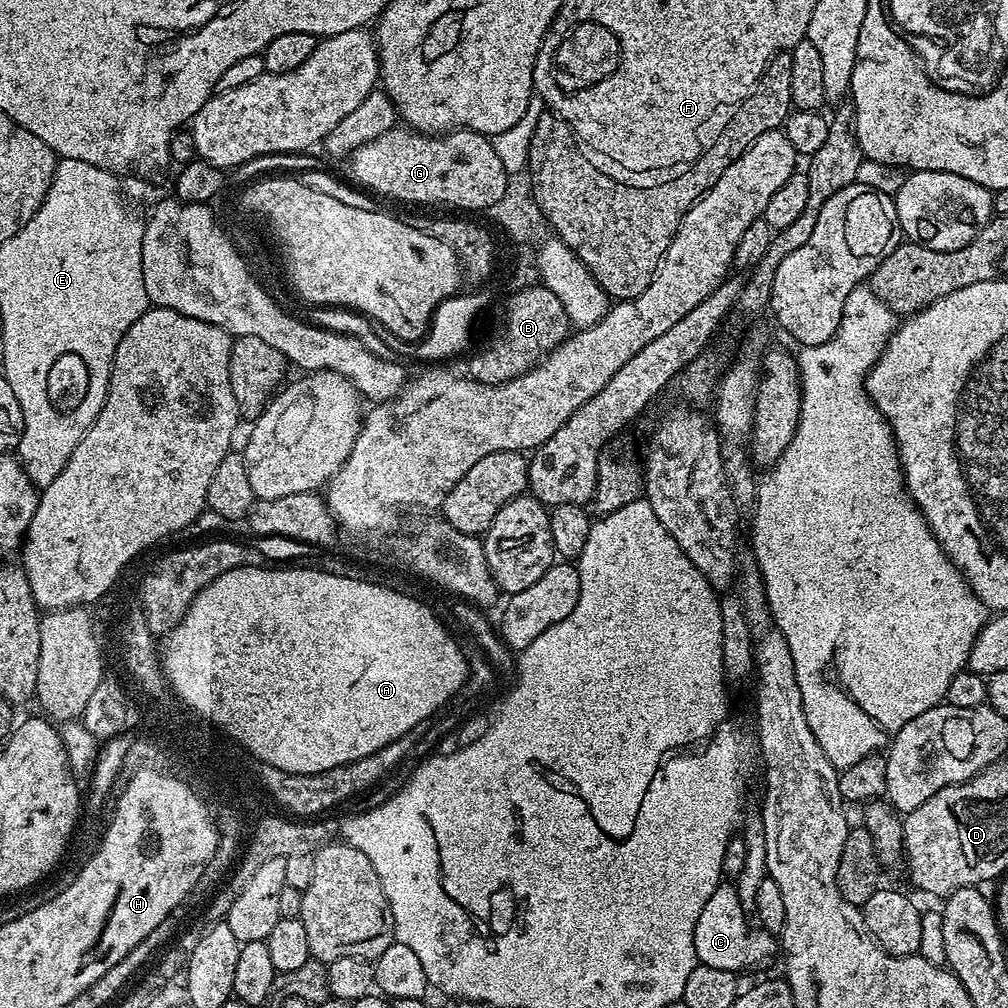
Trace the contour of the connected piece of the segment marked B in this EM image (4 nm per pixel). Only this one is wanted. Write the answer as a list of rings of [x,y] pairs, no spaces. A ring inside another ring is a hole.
[[[537,282],[528,288],[513,291],[508,297],[510,297],[508,305],[504,308],[504,329],[501,330],[500,337],[490,341],[485,348],[478,349],[468,360],[467,375],[477,380],[479,384],[501,384],[510,382],[510,378],[518,378],[526,374],[535,364],[540,363],[545,354],[552,352],[570,335],[568,315],[562,302],[558,302],[558,294],[545,288],[543,283]]]

